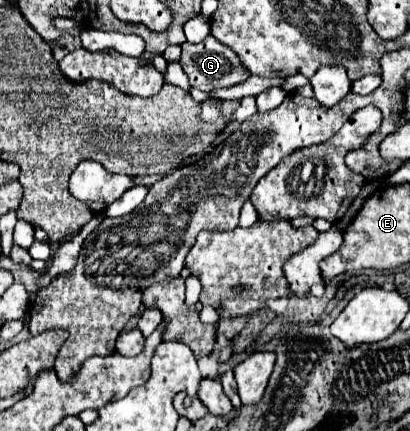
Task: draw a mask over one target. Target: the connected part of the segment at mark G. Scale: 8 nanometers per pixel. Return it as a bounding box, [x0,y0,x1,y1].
[179,34,251,92]

